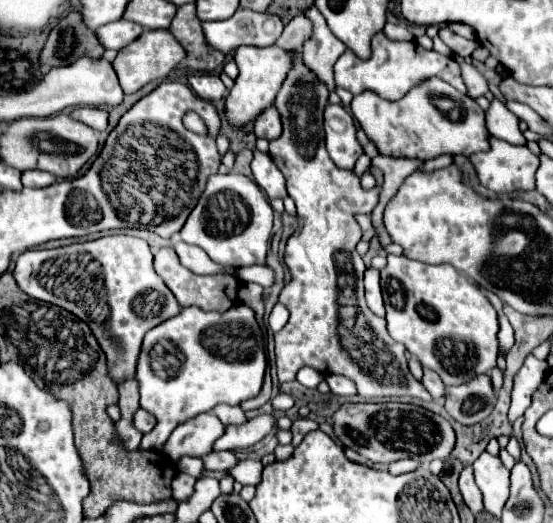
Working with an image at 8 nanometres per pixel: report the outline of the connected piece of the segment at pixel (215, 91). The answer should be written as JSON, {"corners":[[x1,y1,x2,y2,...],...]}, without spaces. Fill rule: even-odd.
{"corners":[[216,73,192,75,192,77,188,77,188,83,194,89,194,93,206,101,220,101,226,93,226,87]]}

